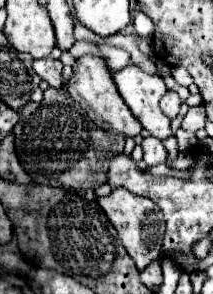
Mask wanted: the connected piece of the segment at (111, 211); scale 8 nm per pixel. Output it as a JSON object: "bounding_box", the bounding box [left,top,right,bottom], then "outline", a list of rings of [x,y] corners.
{"bounding_box":[97,188,165,270],"outline":[[[115,188],[109,196],[97,198],[99,206],[105,210],[107,218],[119,232],[119,238],[127,250],[127,254],[133,258],[137,270],[145,270],[151,262],[159,260],[161,256],[161,244],[163,244],[163,232],[165,232],[165,222],[161,210],[157,210],[155,202],[137,194],[131,194],[125,188]]]}

